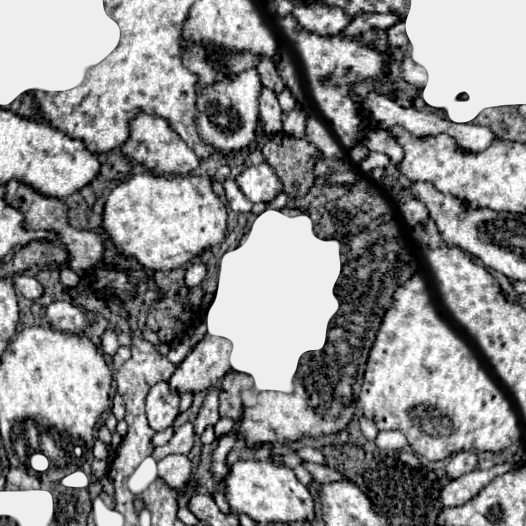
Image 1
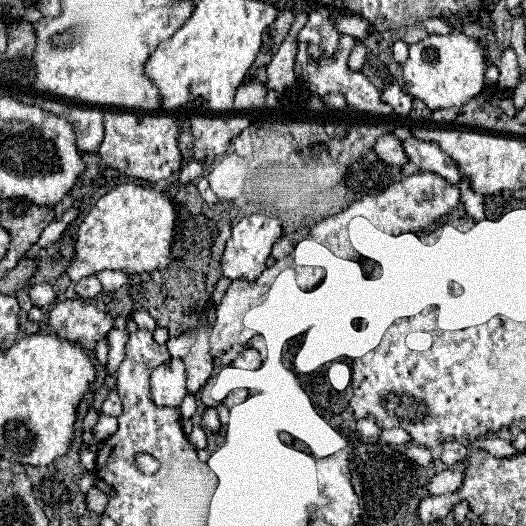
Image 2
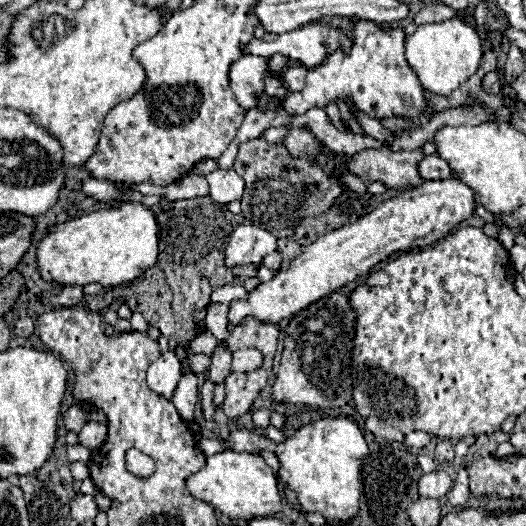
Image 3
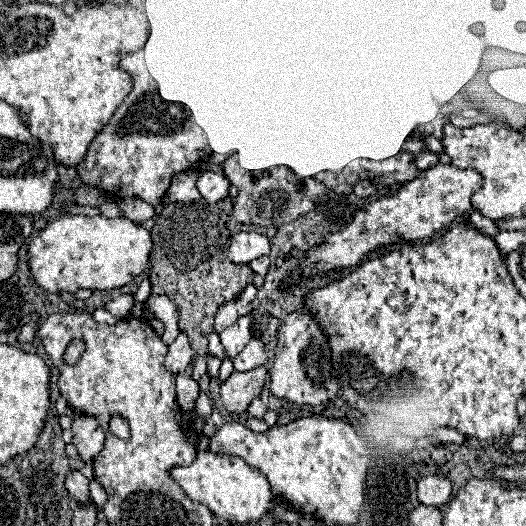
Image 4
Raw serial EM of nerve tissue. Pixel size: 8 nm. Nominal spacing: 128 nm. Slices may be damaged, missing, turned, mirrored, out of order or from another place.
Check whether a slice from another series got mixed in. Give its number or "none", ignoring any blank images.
none

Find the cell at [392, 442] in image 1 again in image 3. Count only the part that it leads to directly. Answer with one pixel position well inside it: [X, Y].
[416, 440]

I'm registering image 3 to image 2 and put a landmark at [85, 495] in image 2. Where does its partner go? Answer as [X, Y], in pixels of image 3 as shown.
[83, 510]

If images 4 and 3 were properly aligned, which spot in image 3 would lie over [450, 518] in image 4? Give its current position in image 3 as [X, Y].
[445, 515]

